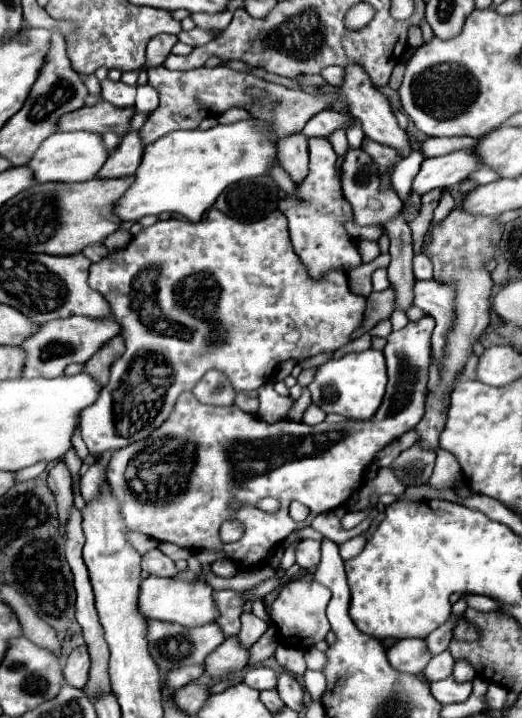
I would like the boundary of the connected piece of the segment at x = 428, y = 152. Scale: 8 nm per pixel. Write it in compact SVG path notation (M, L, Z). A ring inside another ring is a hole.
M469 136L450 138L430 137L422 143L421 151L425 154L426 158L431 158L474 147L476 143L477 139Z

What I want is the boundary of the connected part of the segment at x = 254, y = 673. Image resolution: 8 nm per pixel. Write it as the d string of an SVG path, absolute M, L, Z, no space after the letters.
M251 667L251 669L247 669L243 681L257 691L275 689L277 687L277 673L267 667Z

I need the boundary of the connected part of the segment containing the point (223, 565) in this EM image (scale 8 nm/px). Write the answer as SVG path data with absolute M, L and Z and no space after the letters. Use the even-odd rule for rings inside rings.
M223 559L223 561L215 561L215 563L211 565L211 571L213 571L215 575L219 575L219 577L233 577L233 575L237 573L237 567L235 567L231 561Z

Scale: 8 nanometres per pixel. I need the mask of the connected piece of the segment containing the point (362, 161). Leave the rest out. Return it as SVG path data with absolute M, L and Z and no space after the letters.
M349 149L343 163L343 195L353 207L353 217L357 225L377 225L383 227L385 223L393 221L401 209L403 203L397 197L395 189L387 189L387 193L379 193L379 173L375 173L375 165L371 165L371 157L363 153L361 149Z

